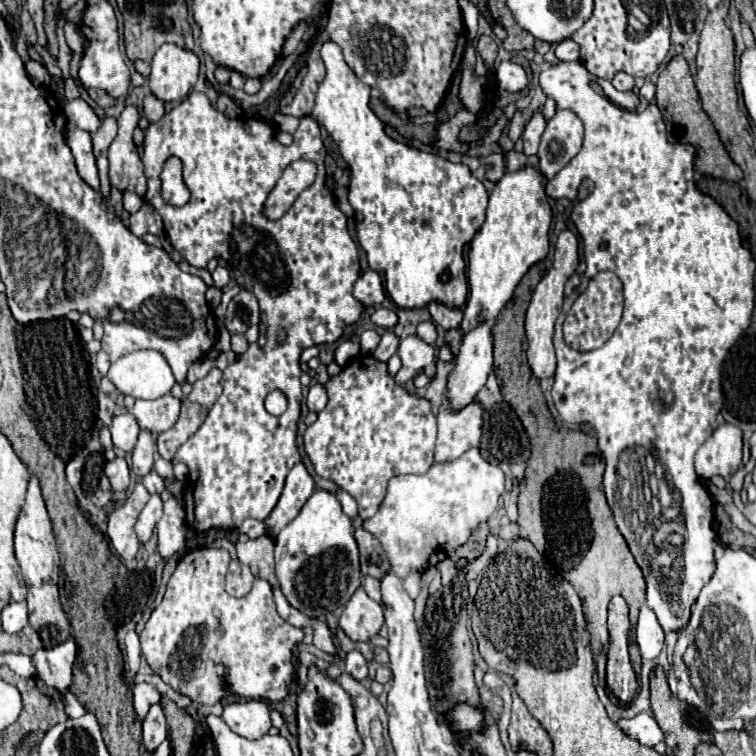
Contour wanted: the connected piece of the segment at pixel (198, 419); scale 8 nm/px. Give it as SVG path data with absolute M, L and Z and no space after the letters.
M212 369L204 379L198 379L192 385L190 395L182 399L182 411L174 427L158 435L160 457L172 461L176 449L182 443L186 443L204 423L208 411L212 409L220 393L222 393L222 371L220 369Z

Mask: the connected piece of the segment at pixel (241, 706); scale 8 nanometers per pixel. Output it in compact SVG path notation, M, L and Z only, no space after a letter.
M264 701L232 703L224 707L222 719L234 733L238 733L244 739L258 739L266 735L272 727L270 707Z

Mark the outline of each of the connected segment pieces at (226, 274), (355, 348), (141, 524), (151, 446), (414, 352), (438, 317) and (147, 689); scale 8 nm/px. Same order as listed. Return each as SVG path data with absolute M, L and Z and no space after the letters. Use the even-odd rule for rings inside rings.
M218 266L214 269L214 273L212 273L212 277L214 277L214 285L218 287L218 289L222 289L226 283L229 283L231 280L230 270L223 266Z
M344 341L344 343L336 349L336 353L334 353L334 361L336 361L340 367L344 367L344 365L346 365L350 359L354 359L358 353L360 353L360 343Z
M152 495L136 521L136 535L142 543L150 539L152 529L160 521L160 517L162 517L162 499L160 495Z
M140 431L138 443L132 451L132 465L130 465L132 475L142 477L142 475L152 471L154 451L156 451L156 439L152 437L152 433L150 431Z
M418 335L404 337L396 353L402 359L402 367L394 377L398 385L404 385L408 379L414 379L426 365L434 363L434 347L422 341Z
M430 303L428 311L430 311L434 323L440 325L442 329L446 329L446 331L460 329L460 321L462 321L462 315L464 315L462 309L458 309L458 307L446 307L442 303Z
M148 683L134 685L134 709L140 719L144 719L150 705L154 705L158 701L160 701L160 693L156 691L154 685L148 685Z

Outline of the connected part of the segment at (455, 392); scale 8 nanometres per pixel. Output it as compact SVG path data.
M480 321L462 339L454 369L448 377L446 395L454 409L462 409L474 401L480 387L492 371L492 325Z

